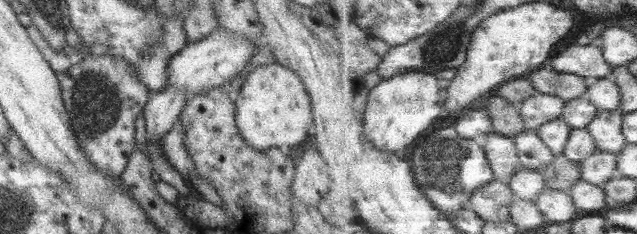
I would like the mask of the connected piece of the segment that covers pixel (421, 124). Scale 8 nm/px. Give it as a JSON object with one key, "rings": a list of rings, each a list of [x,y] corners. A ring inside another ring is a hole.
{"rings":[[[408,72],[391,80],[373,80],[372,95],[365,115],[365,138],[379,151],[403,151],[421,135],[433,130],[437,118],[445,115],[446,85],[438,75]]]}

